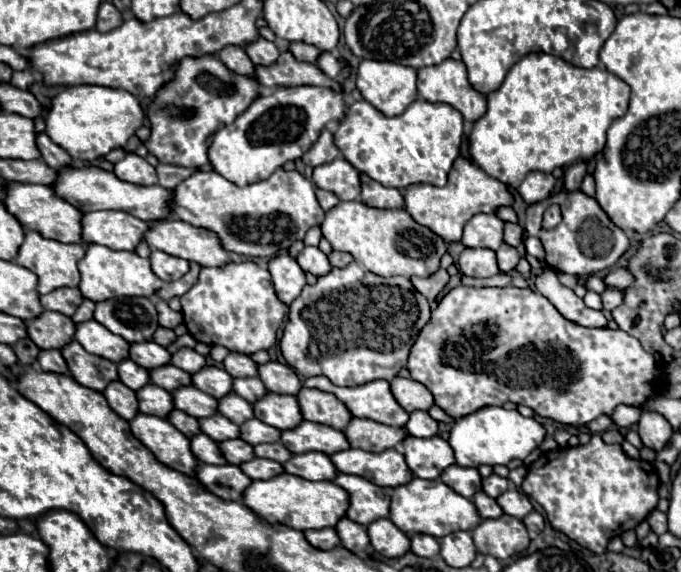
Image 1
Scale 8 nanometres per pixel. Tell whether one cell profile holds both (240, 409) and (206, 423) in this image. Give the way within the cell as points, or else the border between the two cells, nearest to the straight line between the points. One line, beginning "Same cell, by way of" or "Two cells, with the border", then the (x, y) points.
Two cells, with the border (218, 414), (222, 414), (223, 416), (229, 418), (231, 422), (240, 425)

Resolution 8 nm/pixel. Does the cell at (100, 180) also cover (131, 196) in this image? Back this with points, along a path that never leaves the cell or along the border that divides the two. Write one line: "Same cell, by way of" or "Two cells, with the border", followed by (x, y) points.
Same cell, by way of (116, 190)

